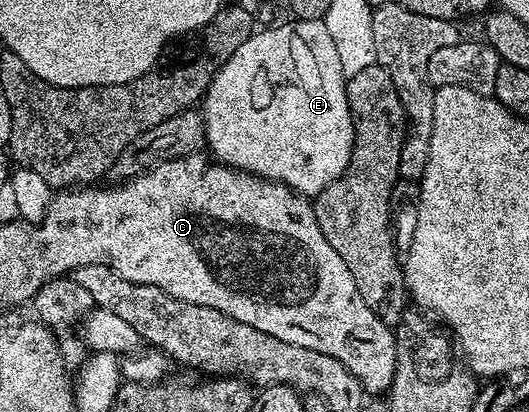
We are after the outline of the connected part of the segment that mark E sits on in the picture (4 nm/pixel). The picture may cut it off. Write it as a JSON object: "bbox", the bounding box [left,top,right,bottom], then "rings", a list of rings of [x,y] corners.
{"bbox":[201,18,355,196],"rings":[[[318,18],[290,21],[284,26],[271,26],[268,30],[252,33],[251,38],[245,40],[229,60],[222,62],[211,77],[207,93],[201,99],[207,123],[205,146],[224,166],[272,178],[298,194],[314,196],[345,172],[355,129],[347,103],[347,83],[341,72],[341,60],[337,60],[337,48],[333,48],[326,21]]]}

